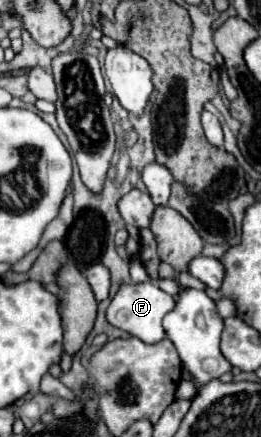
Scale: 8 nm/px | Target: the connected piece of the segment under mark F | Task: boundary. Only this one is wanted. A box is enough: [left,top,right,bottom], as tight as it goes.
[107,282,175,344]

